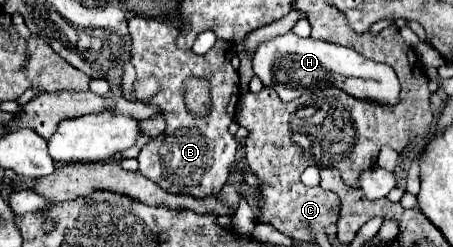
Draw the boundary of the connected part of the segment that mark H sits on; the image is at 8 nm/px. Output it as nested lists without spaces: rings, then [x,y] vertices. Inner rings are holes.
[[[292,31],[260,43],[252,59],[252,69],[266,87],[272,87],[278,93],[282,101],[292,101],[300,97],[302,89],[310,89],[314,85],[316,87],[334,85],[344,89],[346,93],[352,93],[358,99],[370,99],[370,101],[388,103],[388,105],[396,105],[400,95],[398,77],[390,65],[364,59],[356,51],[340,47],[340,45],[330,45],[326,41],[314,41],[314,39],[302,39],[294,35]]]

